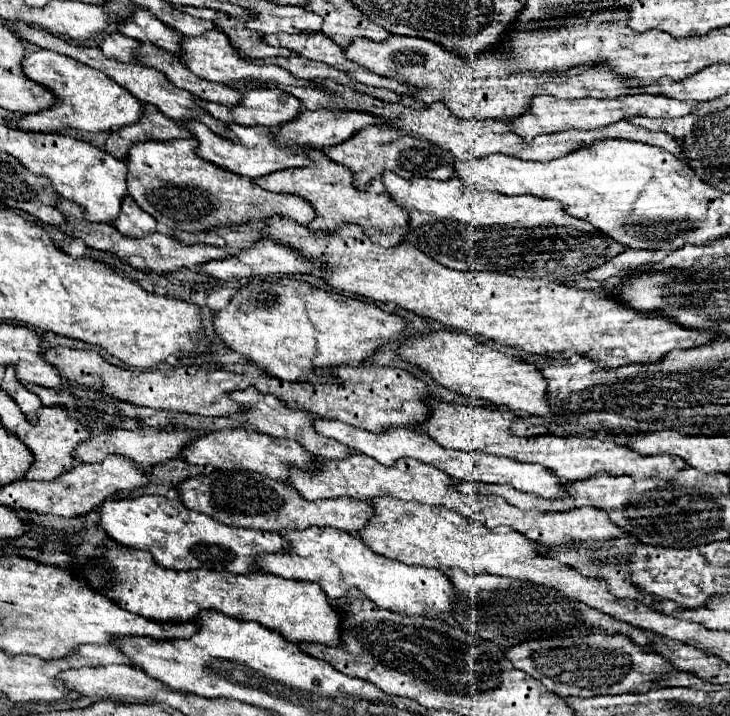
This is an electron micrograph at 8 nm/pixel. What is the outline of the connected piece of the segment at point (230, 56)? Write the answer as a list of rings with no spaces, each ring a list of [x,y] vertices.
[[[217,28],[207,30],[201,36],[187,36],[181,40],[181,54],[179,60],[199,78],[211,80],[211,82],[219,82],[219,84],[229,84],[235,80],[267,80],[267,82],[275,82],[279,86],[299,86],[299,84],[311,84],[307,80],[299,80],[295,76],[291,76],[289,72],[283,72],[283,68],[273,66],[273,64],[255,64],[255,62],[245,62],[241,60],[241,52],[235,52],[235,48],[231,48],[231,44],[227,44],[227,36],[223,36],[223,32],[219,32]]]

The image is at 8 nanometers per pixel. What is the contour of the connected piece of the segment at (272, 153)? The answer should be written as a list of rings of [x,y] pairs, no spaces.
[[[187,120],[181,124],[185,128],[189,128],[189,132],[197,138],[197,142],[199,142],[199,148],[195,150],[197,156],[201,156],[203,160],[207,160],[211,164],[219,164],[219,168],[233,172],[233,174],[239,174],[239,176],[259,178],[259,176],[267,176],[277,170],[311,164],[311,160],[305,156],[305,152],[309,152],[311,148],[283,148],[273,142],[271,130],[267,126],[239,126],[239,124],[229,122],[227,126],[235,134],[235,138],[223,138],[223,136],[217,136],[215,132],[211,132],[199,120]]]

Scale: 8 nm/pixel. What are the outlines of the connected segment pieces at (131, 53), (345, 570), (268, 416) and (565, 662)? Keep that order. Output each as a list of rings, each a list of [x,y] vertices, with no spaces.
[[[113,32],[113,34],[107,34],[99,40],[97,44],[103,54],[107,58],[113,58],[113,60],[125,60],[125,62],[137,62],[135,60],[135,52],[139,48],[139,42],[137,40],[131,40],[119,32]]]
[[[309,526],[305,530],[283,530],[281,536],[289,542],[289,550],[259,554],[255,564],[263,572],[291,580],[317,582],[329,600],[345,596],[351,588],[359,588],[377,606],[395,612],[409,612],[409,616],[439,616],[451,612],[455,590],[441,570],[409,566],[373,554],[357,536],[335,528]]]
[[[247,388],[247,390],[241,390],[241,392],[231,392],[231,400],[235,400],[237,404],[243,406],[241,414],[247,416],[247,422],[253,424],[255,430],[261,432],[261,434],[269,434],[273,438],[293,438],[297,444],[301,444],[307,452],[311,452],[317,458],[339,460],[339,458],[351,454],[351,450],[347,450],[345,444],[339,444],[337,440],[331,440],[331,438],[325,438],[325,436],[319,436],[311,428],[311,422],[315,420],[315,416],[307,416],[307,412],[291,412],[281,400],[277,400],[271,394],[261,394],[255,388]]]
[[[565,636],[565,638],[539,638],[525,644],[517,644],[505,650],[505,656],[515,664],[515,668],[535,676],[549,692],[567,698],[593,698],[599,694],[625,694],[633,692],[639,684],[651,684],[659,674],[671,668],[663,656],[657,652],[643,652],[635,648],[627,636]]]

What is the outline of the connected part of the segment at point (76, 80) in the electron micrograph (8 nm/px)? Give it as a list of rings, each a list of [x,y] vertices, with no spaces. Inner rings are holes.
[[[37,50],[27,54],[23,58],[23,74],[29,80],[45,86],[55,96],[55,104],[43,112],[23,114],[17,120],[9,118],[7,126],[21,132],[63,132],[69,128],[83,132],[103,132],[133,124],[143,110],[139,100],[135,100],[125,88],[117,86],[109,76],[103,76],[103,72],[51,50]]]

